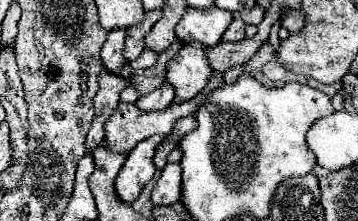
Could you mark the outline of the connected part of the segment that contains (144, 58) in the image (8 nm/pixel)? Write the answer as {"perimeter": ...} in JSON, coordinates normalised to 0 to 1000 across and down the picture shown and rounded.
{"perimeter":[[[405,226],[383,271],[360,281],[360,290],[372,317],[405,317],[405,308],[422,308],[439,281],[439,262],[444,262],[444,235],[433,244],[427,226]]]}

